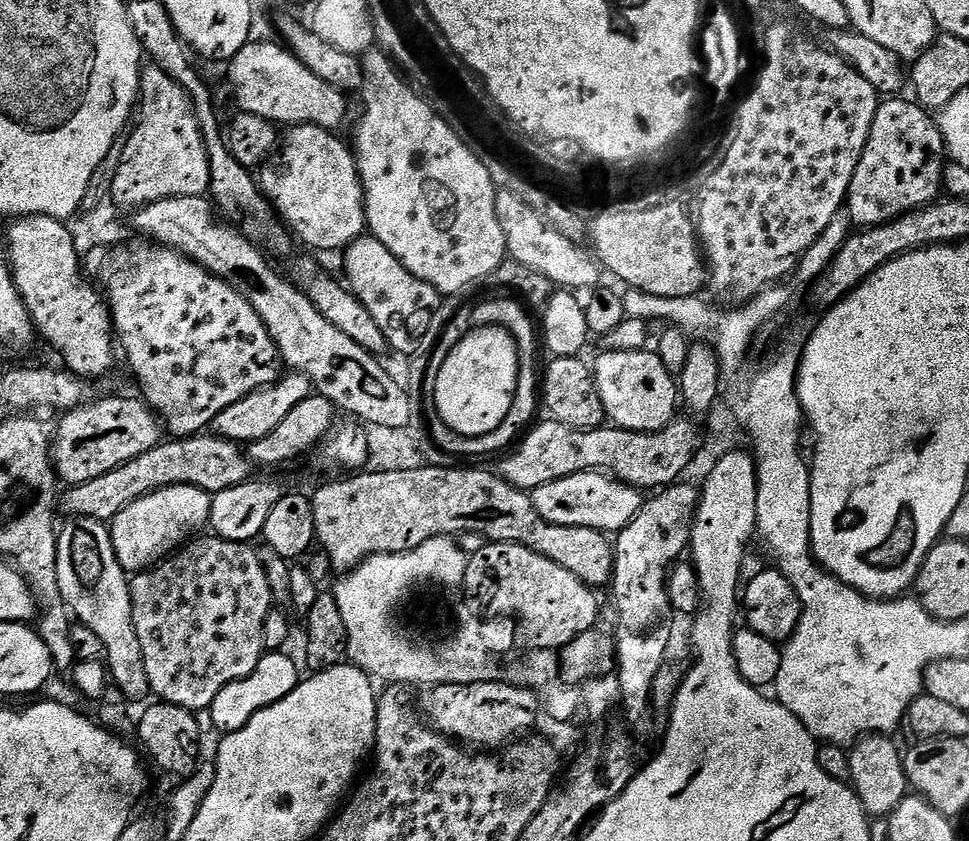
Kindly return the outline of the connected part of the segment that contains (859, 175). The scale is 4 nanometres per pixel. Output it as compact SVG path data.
M888 98L880 103L874 114L874 126L870 126L870 138L866 142L866 150L858 162L858 170L854 170L854 178L850 182L850 190L846 201L846 215L857 229L873 228L885 224L896 217L925 208L941 195L943 174L946 167L944 139L935 119L919 104L911 99Z

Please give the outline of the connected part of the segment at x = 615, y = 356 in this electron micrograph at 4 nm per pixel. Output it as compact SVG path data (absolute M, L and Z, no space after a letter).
M601 351L599 355L596 364L594 363L596 389L602 398L604 415L615 427L625 428L628 432L657 432L672 423L678 412L678 384L673 373L668 372L666 366L662 366L662 358L658 358L655 351Z

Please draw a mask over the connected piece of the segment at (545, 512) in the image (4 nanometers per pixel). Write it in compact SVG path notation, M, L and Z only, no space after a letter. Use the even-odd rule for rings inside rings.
M603 472L570 474L531 489L530 495L536 513L546 522L558 526L586 526L605 534L622 531L638 514L642 503L641 489L623 484Z

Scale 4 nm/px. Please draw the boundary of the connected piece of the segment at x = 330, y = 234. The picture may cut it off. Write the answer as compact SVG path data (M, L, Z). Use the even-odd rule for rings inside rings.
M298 124L287 129L288 137L283 137L282 147L259 169L258 172L258 183L260 185L261 192L268 197L269 205L274 209L276 208L275 215L279 217L281 221L290 229L291 235L295 237L297 241L300 240L308 248L317 248L320 252L336 252L339 253L341 250L348 247L354 241L359 239L360 236L365 235L366 225L368 219L364 213L364 187L360 185L360 171L356 169L356 158L351 147L348 148L339 140L335 131L319 128L318 126L310 126L309 124Z

